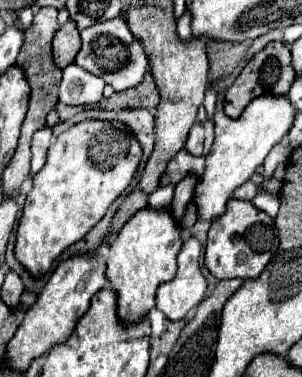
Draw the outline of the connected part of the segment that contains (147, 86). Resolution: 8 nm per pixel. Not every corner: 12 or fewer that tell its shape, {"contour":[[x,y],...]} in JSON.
{"contour":[[152,73],[138,87],[114,93],[104,109],[156,109]]}

